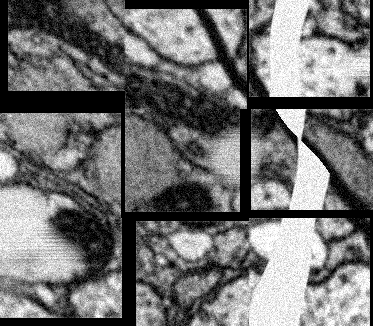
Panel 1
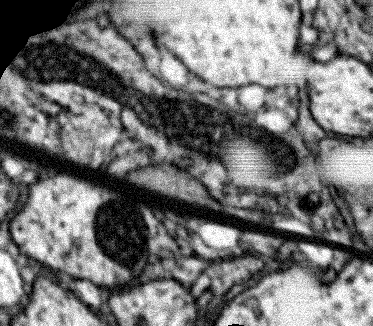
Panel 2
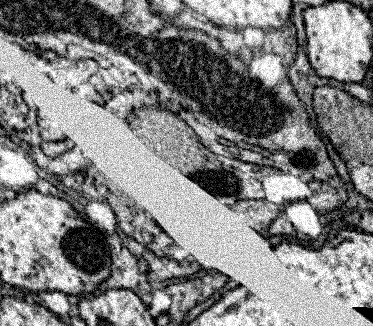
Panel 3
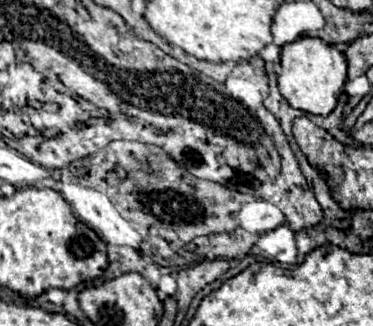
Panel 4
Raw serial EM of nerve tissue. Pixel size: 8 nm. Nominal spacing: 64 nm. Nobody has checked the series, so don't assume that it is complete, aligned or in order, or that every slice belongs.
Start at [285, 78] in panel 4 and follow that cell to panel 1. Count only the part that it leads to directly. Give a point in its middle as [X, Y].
[320, 74]

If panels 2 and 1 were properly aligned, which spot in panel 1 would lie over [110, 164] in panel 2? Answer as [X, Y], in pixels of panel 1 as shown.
[75, 126]

